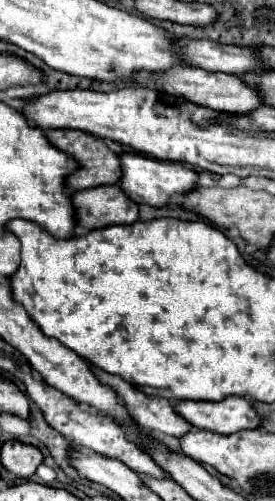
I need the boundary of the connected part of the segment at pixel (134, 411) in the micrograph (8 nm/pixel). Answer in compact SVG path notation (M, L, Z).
M97 367L91 369L95 371L95 375L99 375L99 381L103 385L111 387L125 401L127 413L139 427L147 431L157 431L159 435L173 435L173 437L179 437L191 429L191 425L173 411L171 401L163 397L145 395L139 387L119 379L117 375L107 375L107 371L103 369Z

